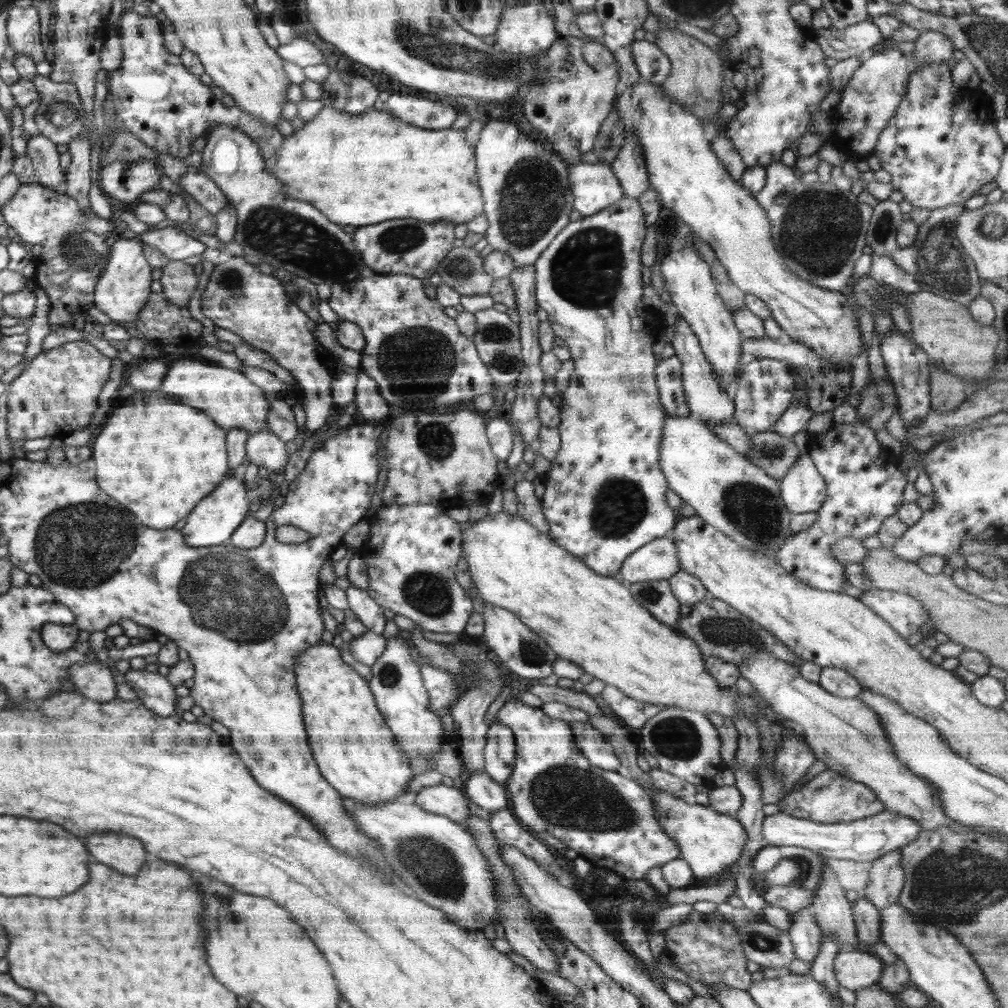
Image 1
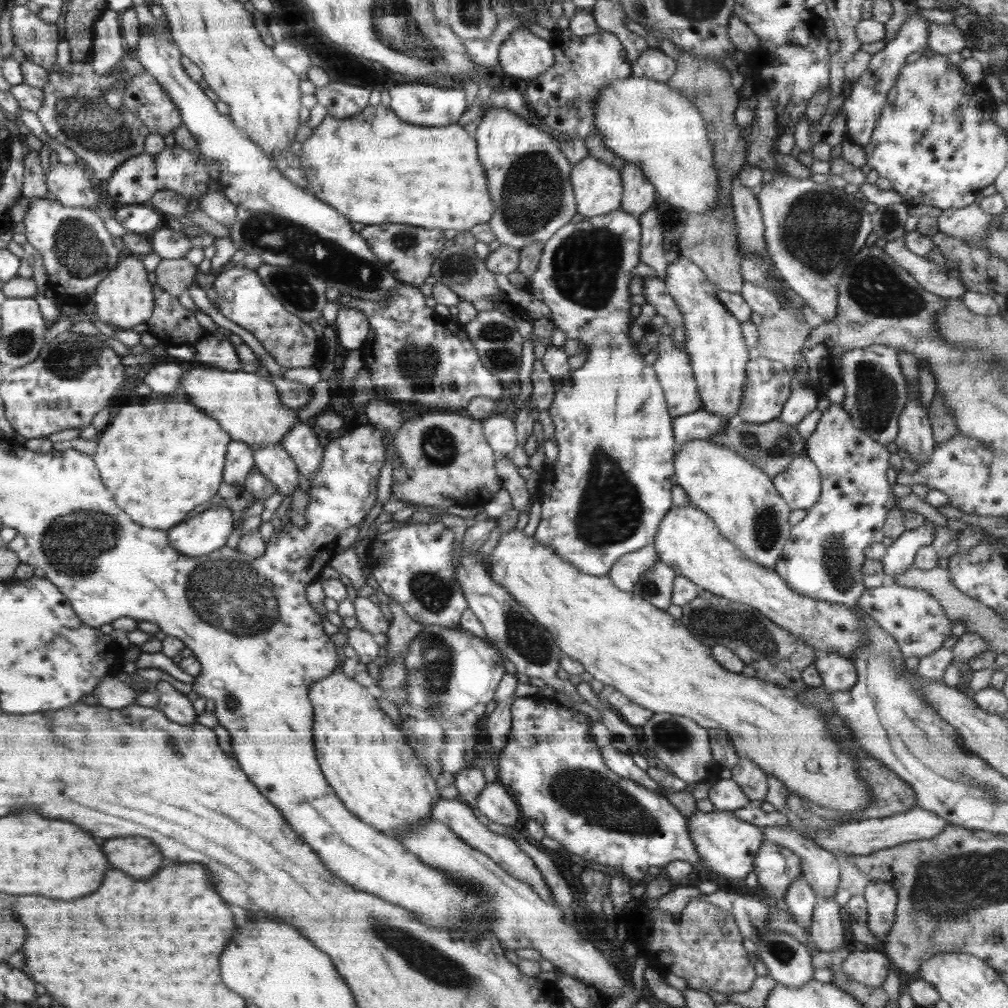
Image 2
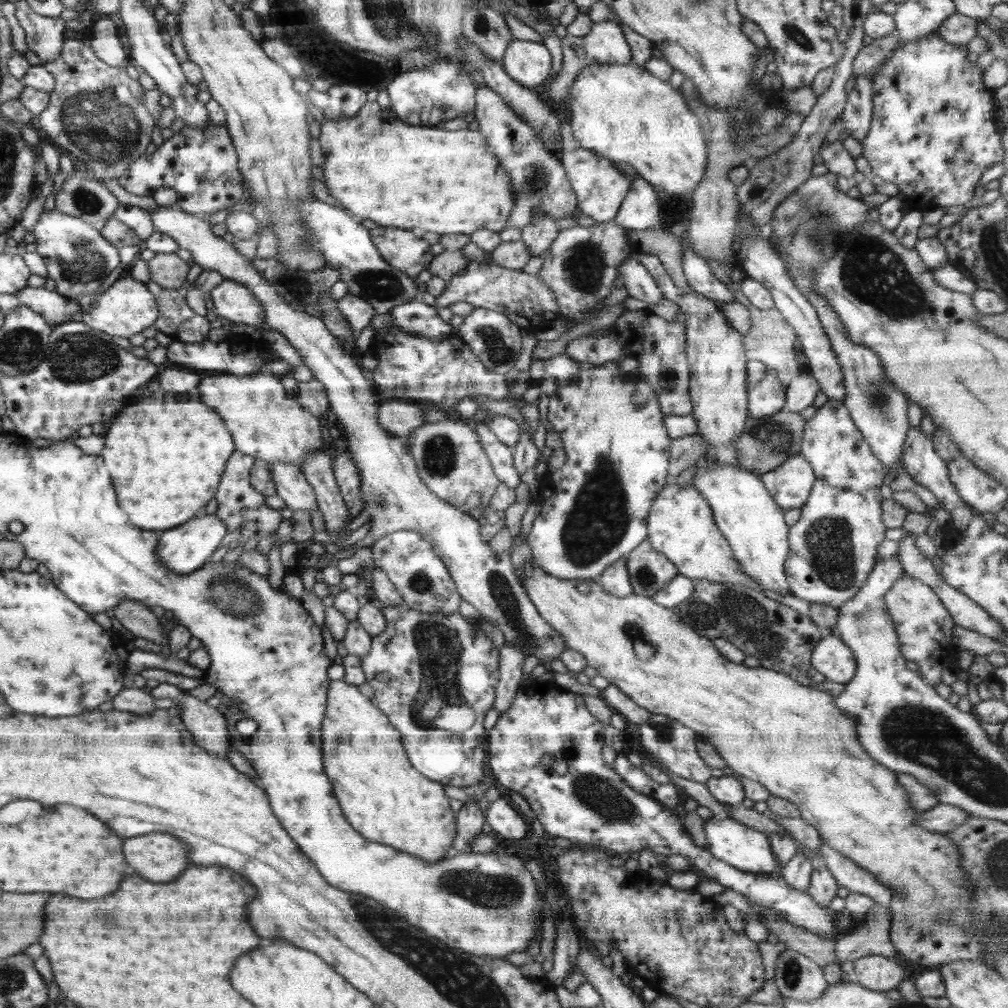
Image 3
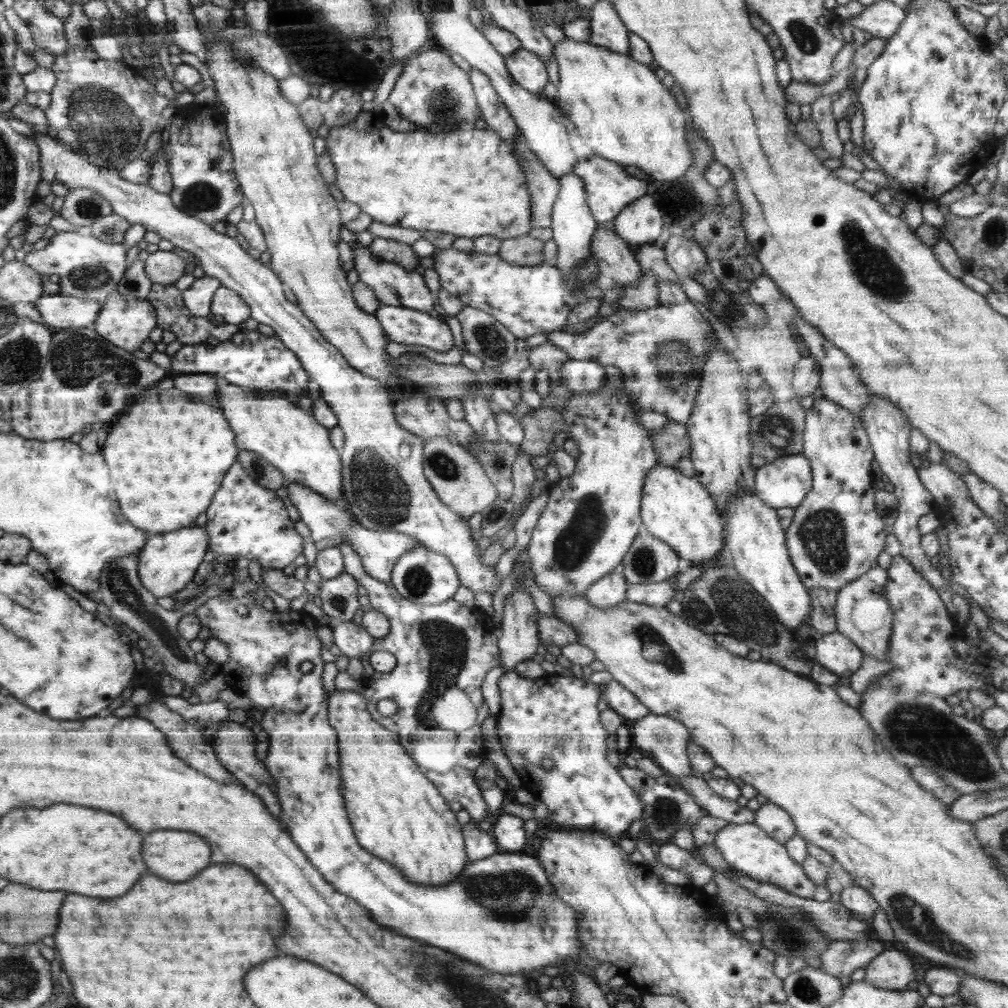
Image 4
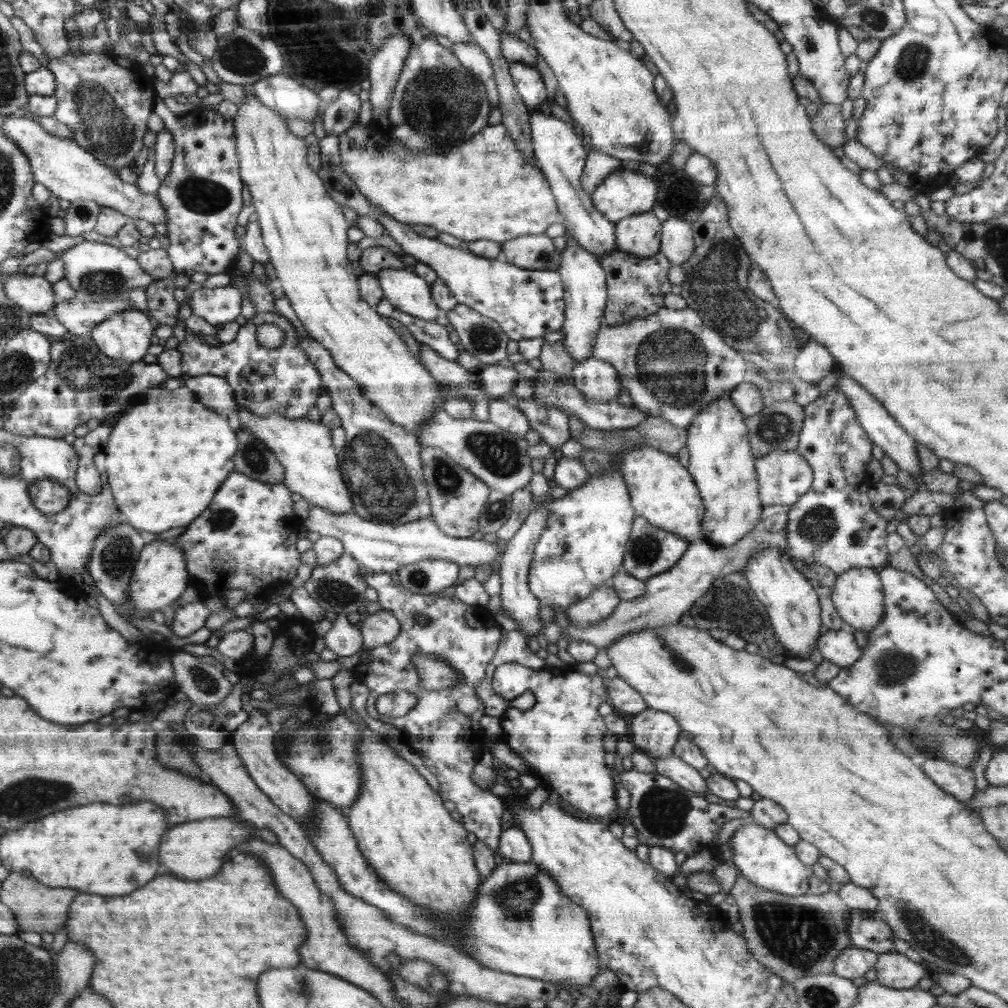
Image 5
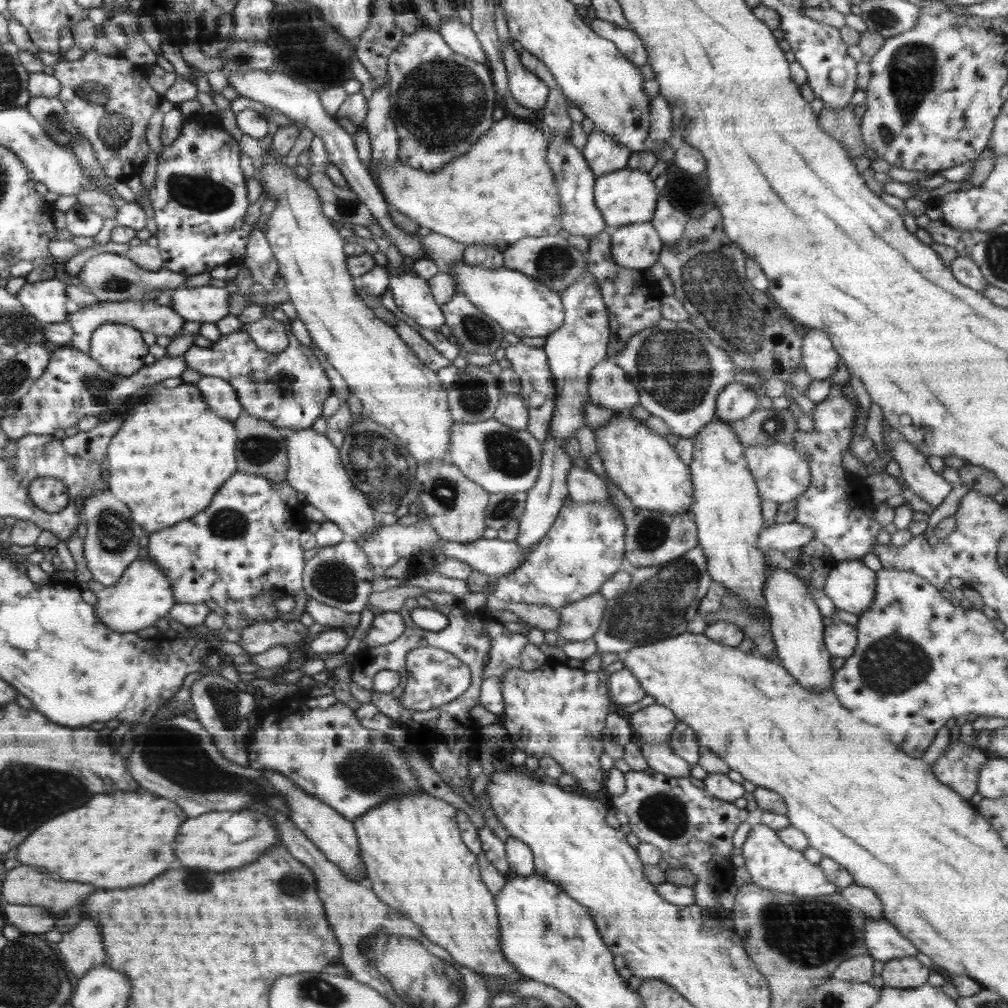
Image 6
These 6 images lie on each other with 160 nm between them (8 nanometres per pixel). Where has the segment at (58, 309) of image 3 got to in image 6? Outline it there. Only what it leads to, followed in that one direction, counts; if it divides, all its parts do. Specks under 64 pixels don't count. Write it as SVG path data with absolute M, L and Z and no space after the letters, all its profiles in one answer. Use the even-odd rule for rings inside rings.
M126 300L126 301L99 301L94 306L81 308L78 312L70 312L68 321L72 325L74 336L71 346L80 348L82 352L89 352L91 336L94 330L106 323L130 324L134 328L142 329L142 332L152 332L155 336L170 336L175 338L180 335L184 326L183 319L172 307L160 305L154 300Z

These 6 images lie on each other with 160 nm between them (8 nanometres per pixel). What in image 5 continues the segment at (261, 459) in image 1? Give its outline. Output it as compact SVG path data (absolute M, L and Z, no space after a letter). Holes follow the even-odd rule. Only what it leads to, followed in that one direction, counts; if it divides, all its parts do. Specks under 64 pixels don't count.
M310 504L308 518L301 522L307 531L318 532L321 536L332 535L343 544L343 554L355 558L362 566L374 574L397 572L400 567L426 559L450 560L463 566L493 563L498 556L498 542L492 543L484 539L458 539L446 536L431 518L416 520L408 524L378 524L370 520L362 520L357 513L332 513L330 510Z

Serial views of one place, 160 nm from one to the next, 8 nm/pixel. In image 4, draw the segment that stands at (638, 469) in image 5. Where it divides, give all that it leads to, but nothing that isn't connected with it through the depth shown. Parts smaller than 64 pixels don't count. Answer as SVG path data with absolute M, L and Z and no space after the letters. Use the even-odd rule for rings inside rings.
M658 463L648 471L643 482L640 518L643 531L662 540L692 565L708 566L725 546L723 518L718 515L713 497L698 480L682 474L675 466Z

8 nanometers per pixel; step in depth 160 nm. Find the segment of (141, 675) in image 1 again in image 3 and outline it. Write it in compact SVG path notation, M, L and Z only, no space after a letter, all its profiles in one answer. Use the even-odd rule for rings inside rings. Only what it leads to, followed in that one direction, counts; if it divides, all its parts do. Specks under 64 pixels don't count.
M160 683L149 692L154 698L171 698L181 712L184 726L192 733L193 742L218 758L227 759L231 747L223 710L189 695L169 683Z

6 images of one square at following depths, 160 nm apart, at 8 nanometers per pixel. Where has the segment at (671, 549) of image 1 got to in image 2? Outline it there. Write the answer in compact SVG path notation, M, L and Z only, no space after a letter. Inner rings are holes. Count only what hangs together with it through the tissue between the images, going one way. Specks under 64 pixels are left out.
M651 543L618 558L607 575L616 588L631 592L639 576L656 561L660 561L659 556Z

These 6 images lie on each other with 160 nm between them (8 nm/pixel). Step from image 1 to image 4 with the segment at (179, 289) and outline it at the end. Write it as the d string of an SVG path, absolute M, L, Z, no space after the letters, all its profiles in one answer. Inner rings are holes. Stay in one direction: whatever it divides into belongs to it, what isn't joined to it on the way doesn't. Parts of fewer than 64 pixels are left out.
M156 250L145 261L147 278L153 283L169 285L184 276L186 262L171 250Z

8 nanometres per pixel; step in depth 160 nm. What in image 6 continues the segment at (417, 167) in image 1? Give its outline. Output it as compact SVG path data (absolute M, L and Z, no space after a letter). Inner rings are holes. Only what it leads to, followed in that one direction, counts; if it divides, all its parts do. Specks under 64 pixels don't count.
M507 114L496 121L464 156L451 160L440 172L412 168L400 160L394 164L380 164L374 159L368 170L373 167L378 170L378 188L386 202L394 204L398 212L416 220L420 226L449 236L466 246L487 244L503 252L526 236L558 235L563 229L559 192L547 161L547 144L546 133L530 125L528 120Z

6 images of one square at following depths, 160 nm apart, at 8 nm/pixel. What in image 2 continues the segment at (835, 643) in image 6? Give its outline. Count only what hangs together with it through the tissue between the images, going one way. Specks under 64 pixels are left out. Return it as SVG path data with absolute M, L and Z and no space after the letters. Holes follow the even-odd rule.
M824 654L816 668L822 677L822 686L830 692L849 691L856 684L857 670L855 664L838 654Z

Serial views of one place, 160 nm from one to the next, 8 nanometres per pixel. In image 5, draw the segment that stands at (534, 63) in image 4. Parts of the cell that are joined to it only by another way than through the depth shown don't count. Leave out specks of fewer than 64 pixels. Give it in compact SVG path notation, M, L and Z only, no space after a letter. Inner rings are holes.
M509 62L509 73L528 109L536 109L547 100L545 82L535 66L522 62Z

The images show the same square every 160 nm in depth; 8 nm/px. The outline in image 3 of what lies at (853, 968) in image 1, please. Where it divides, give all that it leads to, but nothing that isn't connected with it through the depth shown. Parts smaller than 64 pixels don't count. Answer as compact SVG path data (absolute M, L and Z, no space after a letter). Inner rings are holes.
M880 955L863 956L855 960L854 980L862 987L876 992L898 989L905 979L904 968L896 963L894 957Z

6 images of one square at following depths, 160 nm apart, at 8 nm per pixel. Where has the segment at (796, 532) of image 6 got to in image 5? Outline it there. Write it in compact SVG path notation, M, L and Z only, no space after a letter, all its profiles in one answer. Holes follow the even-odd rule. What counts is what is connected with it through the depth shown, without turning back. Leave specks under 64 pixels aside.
M755 528L732 546L716 546L706 540L690 543L682 558L670 570L645 580L646 588L639 597L621 600L610 616L598 624L591 624L588 628L579 628L570 624L561 629L561 636L566 636L570 643L573 640L586 641L595 644L598 649L604 649L629 632L676 624L680 622L680 617L684 613L689 612L691 605L698 600L698 597L704 596L715 578L740 572L757 554L759 548L774 546L786 552L786 541L784 532L771 533Z

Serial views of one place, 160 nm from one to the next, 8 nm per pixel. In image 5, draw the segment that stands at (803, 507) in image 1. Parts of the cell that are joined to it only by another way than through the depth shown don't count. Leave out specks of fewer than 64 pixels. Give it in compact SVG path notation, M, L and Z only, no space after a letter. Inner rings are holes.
M797 451L770 452L755 460L763 505L788 505L810 490L813 470Z

